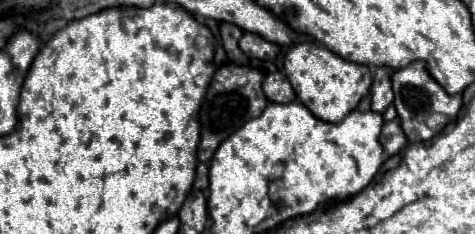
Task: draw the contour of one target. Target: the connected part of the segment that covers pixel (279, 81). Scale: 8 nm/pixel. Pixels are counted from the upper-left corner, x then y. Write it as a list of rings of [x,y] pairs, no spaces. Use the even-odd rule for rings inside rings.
[[[282,72],[268,74],[266,80],[262,82],[262,88],[264,88],[264,94],[266,94],[266,98],[268,98],[270,102],[288,104],[290,100],[296,100],[292,86],[290,86],[288,78],[286,78]]]

